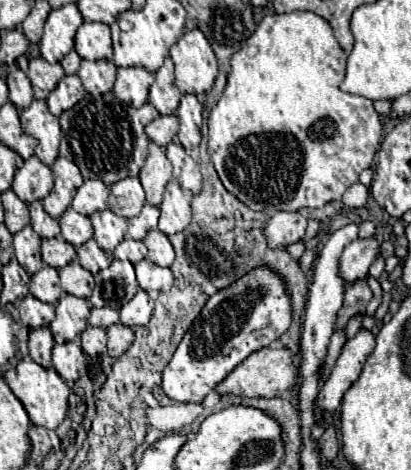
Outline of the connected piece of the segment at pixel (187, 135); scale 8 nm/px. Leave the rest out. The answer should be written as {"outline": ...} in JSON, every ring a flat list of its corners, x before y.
{"outline":[[183,95,179,109,177,109,177,119,179,119,179,143,185,149,193,149,201,143,201,103,197,101,195,95]]}

